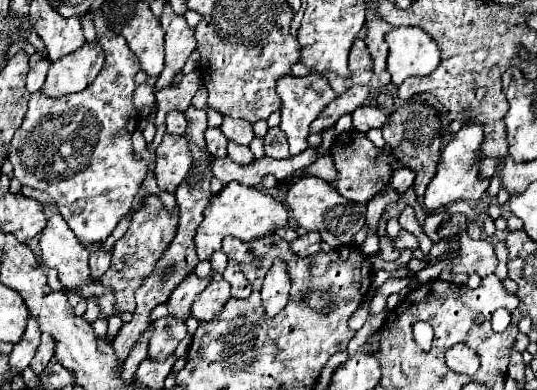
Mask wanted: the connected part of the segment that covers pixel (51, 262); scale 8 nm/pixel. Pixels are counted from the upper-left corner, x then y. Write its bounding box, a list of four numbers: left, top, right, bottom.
[38,204,132,322]

